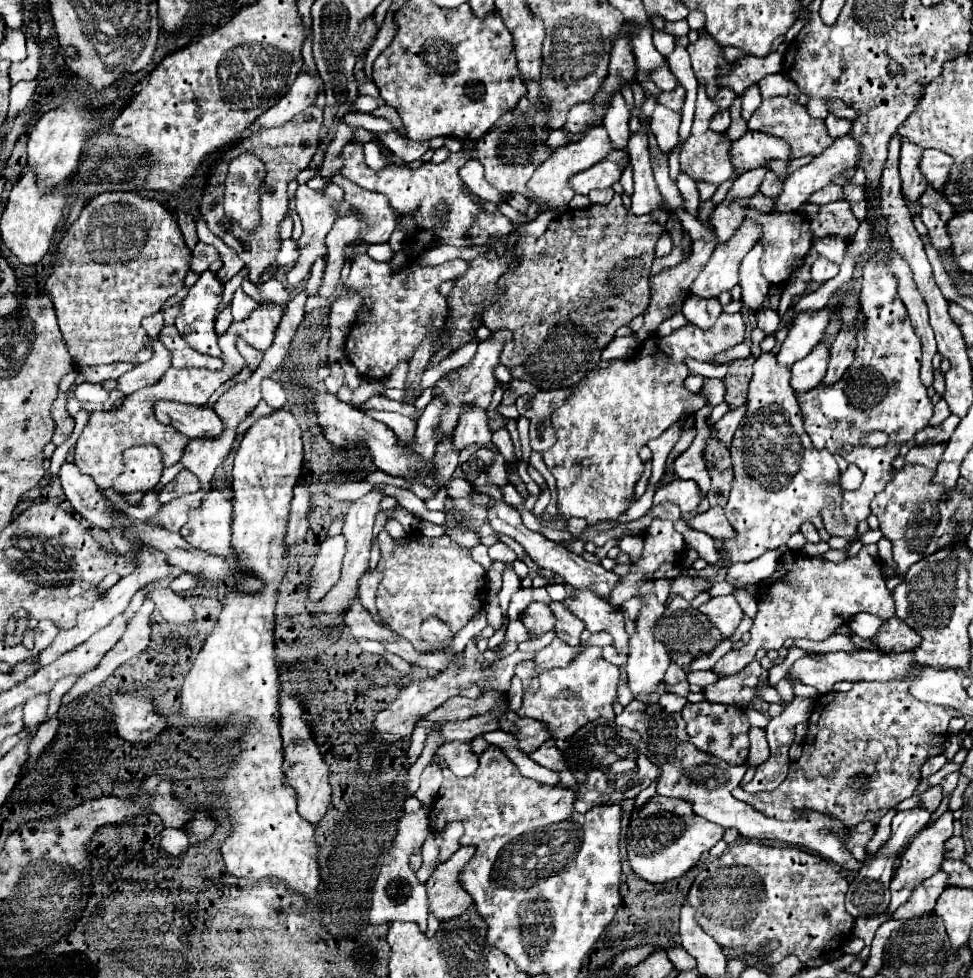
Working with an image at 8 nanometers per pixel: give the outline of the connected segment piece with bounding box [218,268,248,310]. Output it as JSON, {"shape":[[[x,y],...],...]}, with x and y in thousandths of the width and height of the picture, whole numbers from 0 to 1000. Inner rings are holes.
{"shape":[[[249,274],[249,276],[247,276],[234,290],[230,290],[230,303],[228,303],[228,311],[226,311],[224,317],[228,317],[232,311],[236,311],[240,297],[247,292],[247,288],[249,288],[253,282],[255,282],[255,274]]]}

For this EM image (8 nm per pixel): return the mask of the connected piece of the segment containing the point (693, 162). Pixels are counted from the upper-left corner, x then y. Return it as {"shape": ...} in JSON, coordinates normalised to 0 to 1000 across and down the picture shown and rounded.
{"shape":[[[717,86],[713,129],[711,129],[711,137],[707,139],[707,143],[699,151],[699,174],[705,176],[711,184],[726,184],[726,186],[732,186],[732,188],[740,190],[742,186],[746,186],[750,182],[756,182],[761,178],[761,174],[750,164],[752,145],[746,139],[742,139],[742,135],[734,135],[734,133],[728,131],[732,119],[736,116],[738,116],[738,108],[734,108],[732,102],[728,102],[726,88]]]}

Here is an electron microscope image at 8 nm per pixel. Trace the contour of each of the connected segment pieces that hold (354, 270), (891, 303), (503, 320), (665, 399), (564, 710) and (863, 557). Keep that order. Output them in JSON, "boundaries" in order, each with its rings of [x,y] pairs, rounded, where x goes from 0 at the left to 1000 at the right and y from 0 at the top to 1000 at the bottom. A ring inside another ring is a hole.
{"boundaries":[[[[366,260],[362,264],[356,292],[374,303],[374,311],[368,317],[366,329],[356,346],[356,364],[368,376],[374,387],[393,389],[401,384],[409,370],[421,368],[425,358],[440,346],[452,344],[450,337],[458,323],[458,304],[450,298],[454,288],[467,286],[482,275],[475,265],[459,267],[448,272],[419,270],[411,276],[401,276],[397,268],[386,268],[378,260]]],[[[896,262],[886,274],[884,288],[884,313],[890,315],[894,327],[890,327],[890,335],[882,339],[878,372],[861,391],[853,395],[843,393],[830,401],[818,403],[826,425],[826,438],[837,458],[851,458],[855,464],[863,462],[874,474],[880,474],[888,483],[888,493],[882,501],[867,503],[861,519],[849,519],[847,538],[853,548],[880,546],[882,534],[894,528],[896,509],[911,497],[919,481],[917,470],[923,466],[925,454],[937,450],[939,444],[956,431],[960,419],[943,382],[948,350],[931,323],[931,313],[923,307],[919,282],[906,274],[906,266]],[[894,440],[911,442],[915,446],[913,452],[904,458],[886,456],[882,450]]],[[[631,198],[631,202],[625,207],[625,209],[608,209],[606,213],[600,213],[600,215],[584,215],[580,217],[578,221],[571,223],[571,227],[567,227],[561,237],[555,241],[555,243],[549,243],[549,241],[543,241],[543,243],[536,243],[532,245],[532,254],[530,258],[534,260],[532,262],[532,272],[524,278],[520,278],[520,282],[516,284],[516,292],[518,292],[518,299],[512,301],[510,309],[504,311],[504,315],[499,315],[497,319],[497,333],[502,333],[506,339],[512,337],[512,335],[524,335],[528,339],[528,348],[526,352],[520,352],[518,356],[518,362],[516,362],[516,372],[520,376],[524,376],[526,384],[532,387],[532,389],[543,389],[551,395],[555,395],[557,399],[567,399],[567,397],[578,397],[578,395],[590,395],[592,391],[596,391],[606,378],[608,374],[606,372],[613,372],[617,368],[617,358],[631,346],[631,339],[645,331],[652,323],[660,321],[664,317],[664,311],[668,309],[668,297],[666,297],[666,282],[668,282],[668,272],[674,264],[674,245],[678,243],[676,237],[666,237],[668,231],[676,231],[674,227],[666,227],[666,221],[654,221],[650,215],[645,215],[641,209],[639,209],[639,202],[637,198]]],[[[742,319],[736,331],[728,337],[721,337],[713,331],[705,331],[705,335],[693,337],[682,346],[666,346],[658,356],[658,362],[664,364],[650,364],[645,368],[627,370],[619,378],[619,384],[604,382],[604,387],[590,399],[590,405],[567,423],[571,452],[567,458],[557,462],[557,468],[571,491],[571,509],[573,509],[571,517],[573,517],[573,528],[578,530],[561,534],[557,528],[553,528],[555,536],[578,542],[582,538],[582,532],[588,528],[600,530],[604,536],[613,536],[619,532],[633,532],[635,526],[639,526],[645,519],[645,515],[641,515],[641,509],[650,505],[652,495],[662,483],[662,472],[656,466],[658,458],[664,456],[670,448],[676,448],[689,436],[697,434],[705,423],[717,421],[726,413],[726,405],[721,401],[705,399],[703,389],[707,384],[707,374],[703,368],[713,366],[738,374],[736,364],[761,352],[763,348],[765,348],[763,321]]],[[[604,661],[602,665],[598,665],[596,671],[592,671],[584,681],[580,683],[567,683],[567,685],[559,685],[555,687],[553,695],[555,701],[551,708],[547,708],[545,703],[545,695],[551,687],[551,675],[536,675],[530,679],[530,691],[536,695],[539,699],[539,714],[536,714],[536,732],[555,736],[563,742],[565,753],[571,757],[573,765],[580,763],[580,759],[600,740],[613,736],[613,734],[621,734],[621,736],[631,736],[631,726],[629,726],[629,718],[633,716],[633,699],[635,699],[635,689],[637,683],[623,677],[619,673],[619,663],[610,663]],[[573,708],[586,708],[590,712],[584,714],[571,714]]],[[[900,556],[886,558],[880,569],[874,569],[863,577],[849,575],[845,571],[830,571],[824,564],[802,569],[793,591],[789,591],[787,597],[781,597],[779,618],[781,624],[771,644],[771,656],[742,671],[732,683],[734,689],[756,689],[775,675],[779,663],[800,665],[810,652],[849,654],[861,640],[872,638],[882,626],[894,626],[909,634],[919,630],[917,605],[911,601],[911,593],[906,591],[906,573]]]]}

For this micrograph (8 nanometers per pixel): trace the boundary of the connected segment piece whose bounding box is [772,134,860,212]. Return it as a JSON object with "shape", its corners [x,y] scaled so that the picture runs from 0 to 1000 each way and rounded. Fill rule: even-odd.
{"shape":[[[867,137],[863,141],[857,143],[855,149],[851,149],[841,162],[837,162],[830,170],[824,170],[820,172],[818,176],[814,176],[808,184],[806,184],[806,190],[804,190],[804,196],[802,200],[795,202],[795,211],[793,211],[793,217],[822,217],[826,213],[826,209],[830,207],[830,202],[845,194],[847,190],[853,188],[855,182],[859,180],[865,180],[869,174],[878,174],[884,166],[884,147],[878,143],[876,137]]]}

